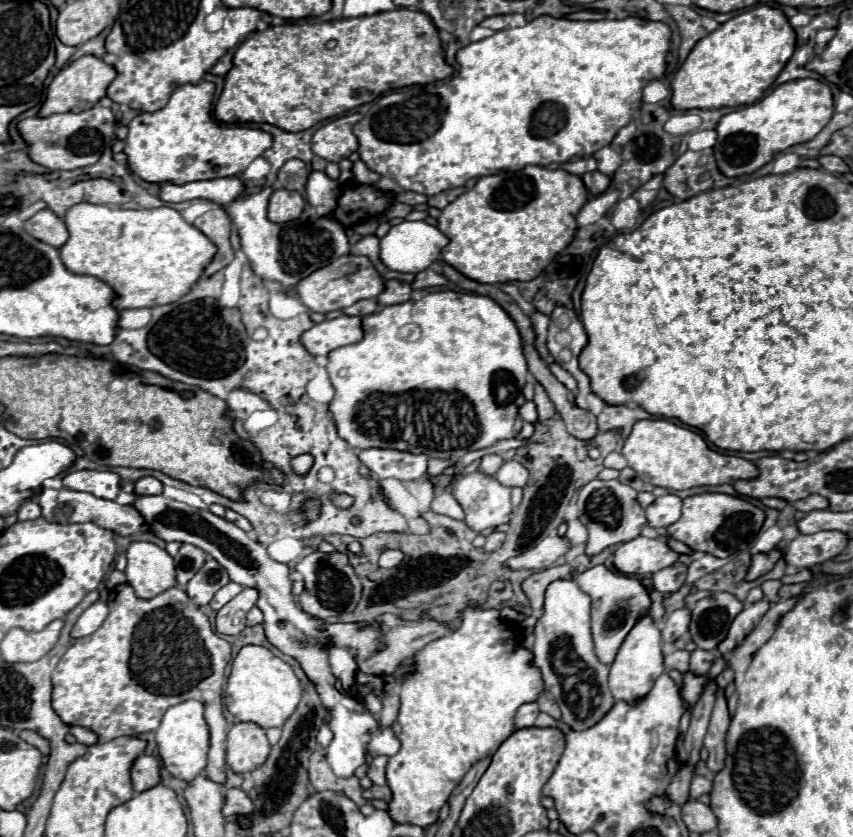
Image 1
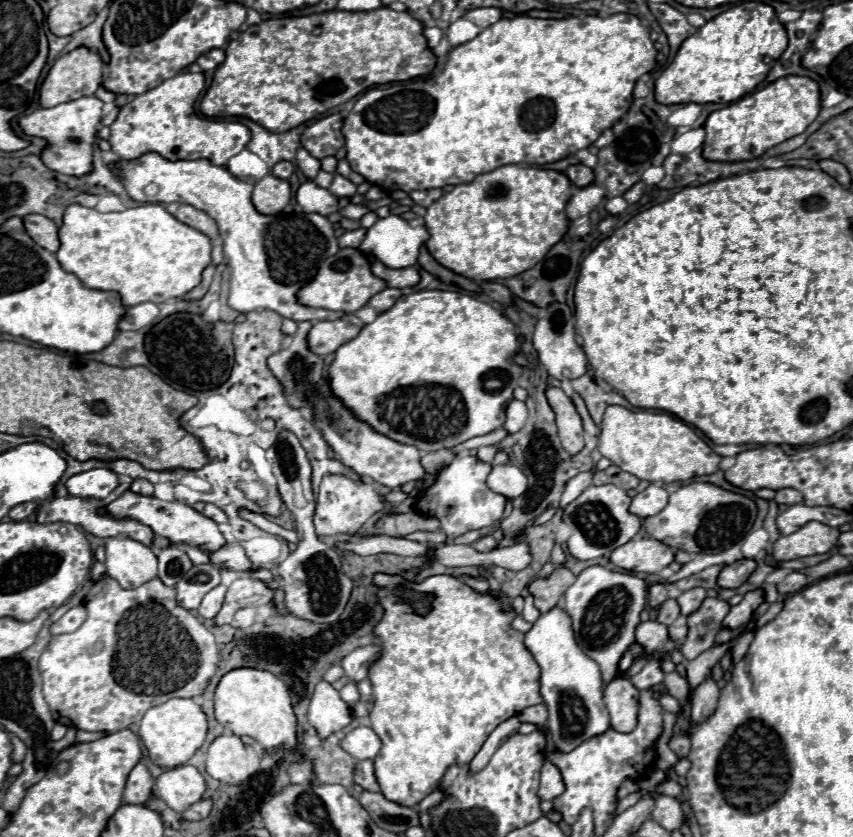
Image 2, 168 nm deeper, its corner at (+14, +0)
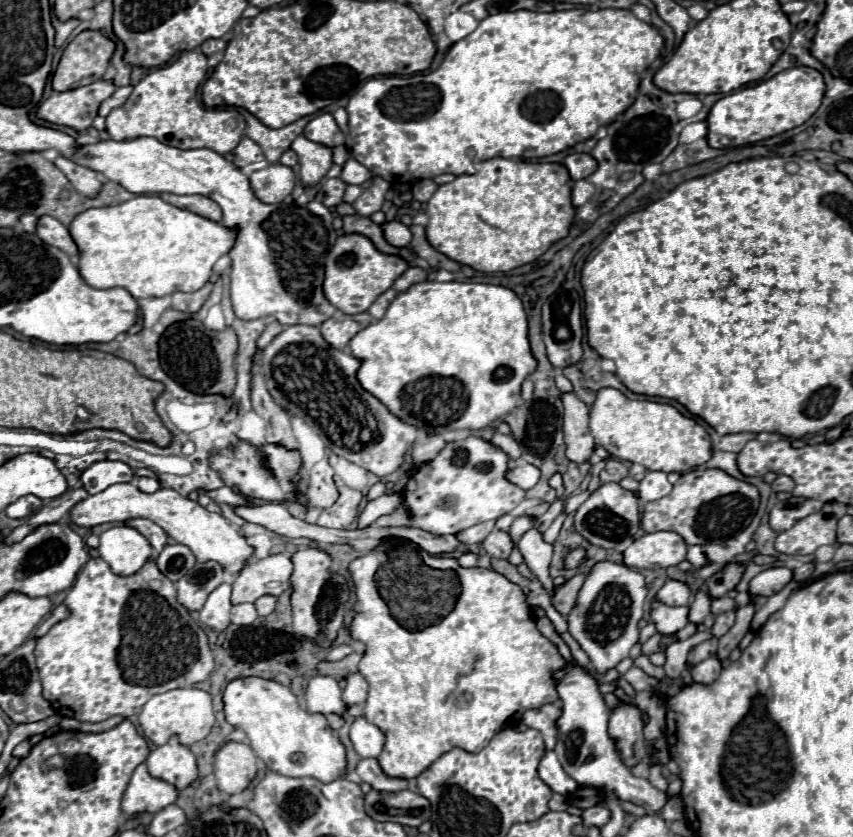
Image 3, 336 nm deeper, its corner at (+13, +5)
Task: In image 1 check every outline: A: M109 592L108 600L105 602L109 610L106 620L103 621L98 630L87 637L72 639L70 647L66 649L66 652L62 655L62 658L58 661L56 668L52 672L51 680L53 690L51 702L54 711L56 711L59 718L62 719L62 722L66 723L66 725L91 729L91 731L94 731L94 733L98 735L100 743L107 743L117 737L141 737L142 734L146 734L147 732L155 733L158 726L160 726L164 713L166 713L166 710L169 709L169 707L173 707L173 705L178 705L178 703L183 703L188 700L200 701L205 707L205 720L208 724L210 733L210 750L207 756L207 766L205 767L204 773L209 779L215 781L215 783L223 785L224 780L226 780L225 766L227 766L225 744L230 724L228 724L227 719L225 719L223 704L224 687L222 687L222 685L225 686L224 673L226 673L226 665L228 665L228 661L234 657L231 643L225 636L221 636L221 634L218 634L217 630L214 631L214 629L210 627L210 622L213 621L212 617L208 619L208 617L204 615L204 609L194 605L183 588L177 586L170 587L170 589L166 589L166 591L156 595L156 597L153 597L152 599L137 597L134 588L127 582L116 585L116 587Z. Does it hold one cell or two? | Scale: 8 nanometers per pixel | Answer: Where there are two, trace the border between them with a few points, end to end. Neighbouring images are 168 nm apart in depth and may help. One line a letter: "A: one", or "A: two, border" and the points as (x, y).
A: one

